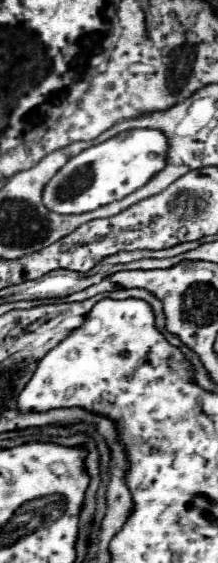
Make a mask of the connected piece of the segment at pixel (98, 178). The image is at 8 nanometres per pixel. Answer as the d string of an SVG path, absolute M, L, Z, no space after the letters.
M133 129L71 157L45 185L43 205L59 215L87 213L127 197L165 167L167 139L155 129Z

